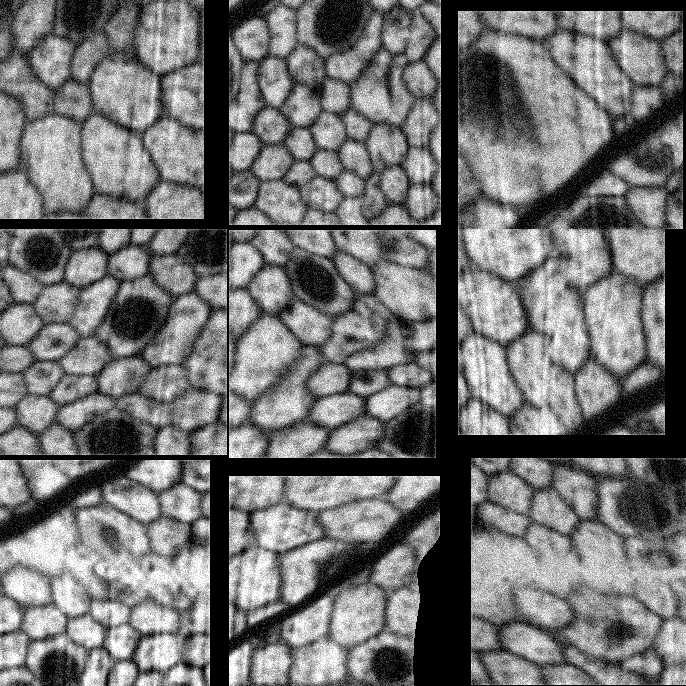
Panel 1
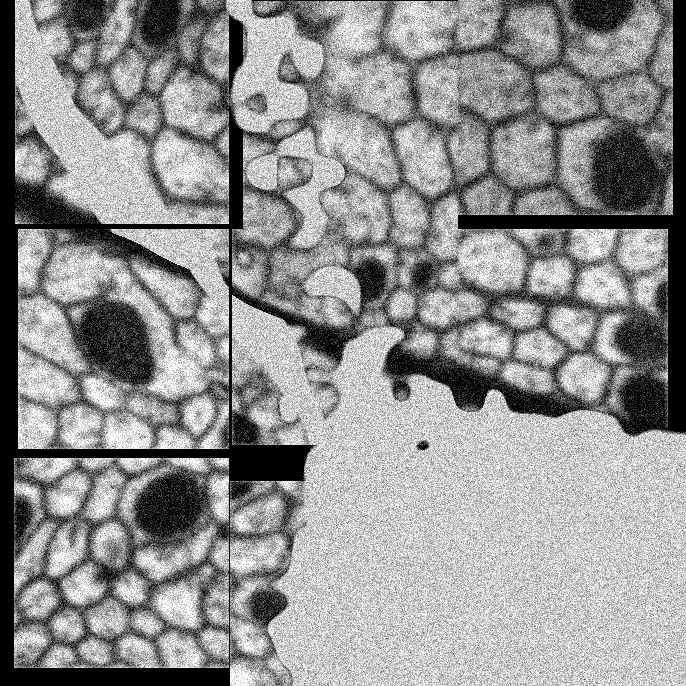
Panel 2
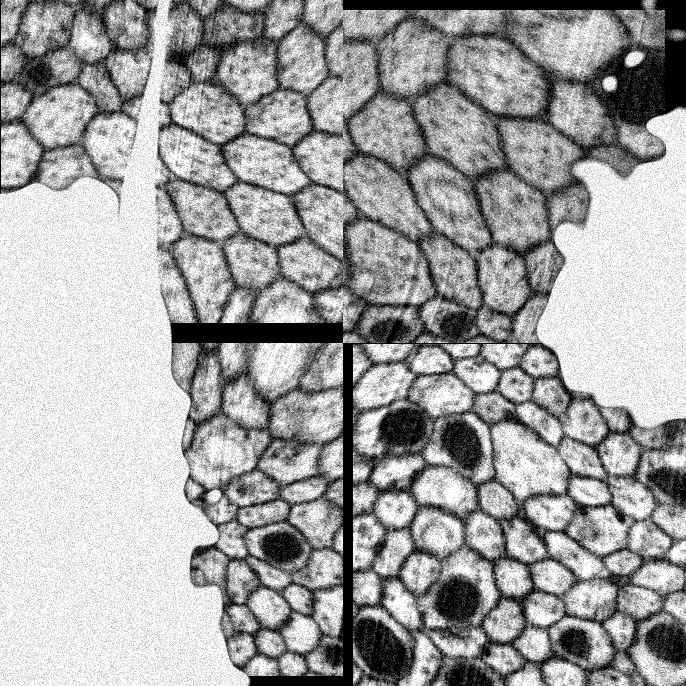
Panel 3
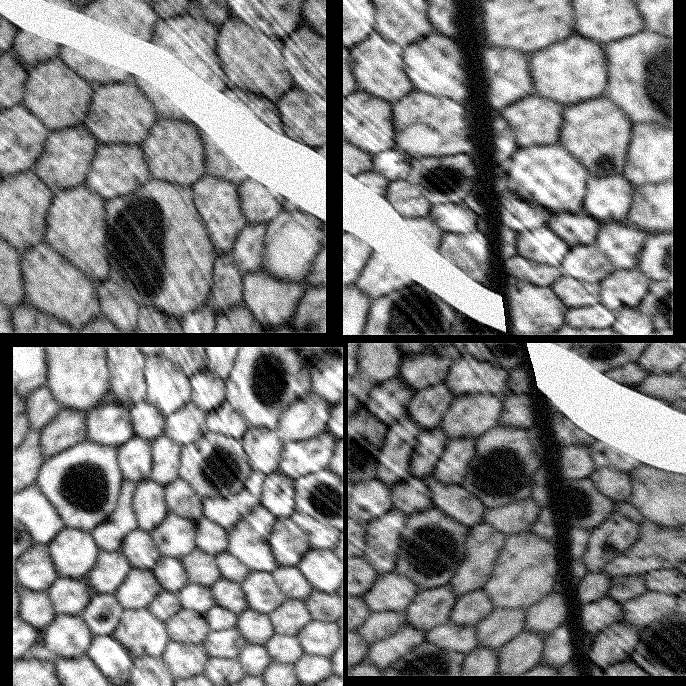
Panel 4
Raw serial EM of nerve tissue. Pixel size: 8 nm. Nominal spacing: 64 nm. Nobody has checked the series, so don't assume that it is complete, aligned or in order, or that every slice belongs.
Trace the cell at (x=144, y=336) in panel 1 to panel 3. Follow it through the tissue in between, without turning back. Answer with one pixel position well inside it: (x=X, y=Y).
(x=379, y=648)

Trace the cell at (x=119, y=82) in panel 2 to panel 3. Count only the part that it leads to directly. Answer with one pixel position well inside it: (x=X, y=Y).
(x=128, y=72)

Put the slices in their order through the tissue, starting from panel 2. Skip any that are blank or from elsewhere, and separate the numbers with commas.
2, 1, 4, 3

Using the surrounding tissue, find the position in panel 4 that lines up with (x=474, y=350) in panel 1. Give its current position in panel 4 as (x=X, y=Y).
(x=370, y=51)

